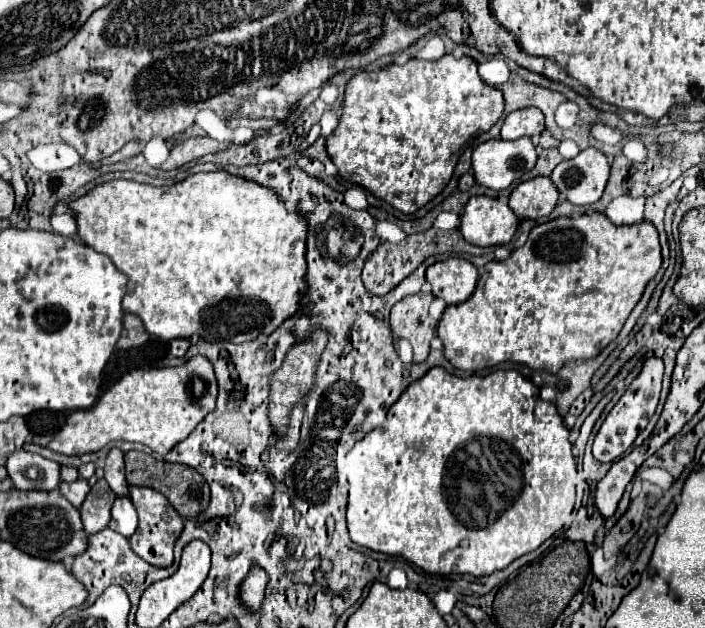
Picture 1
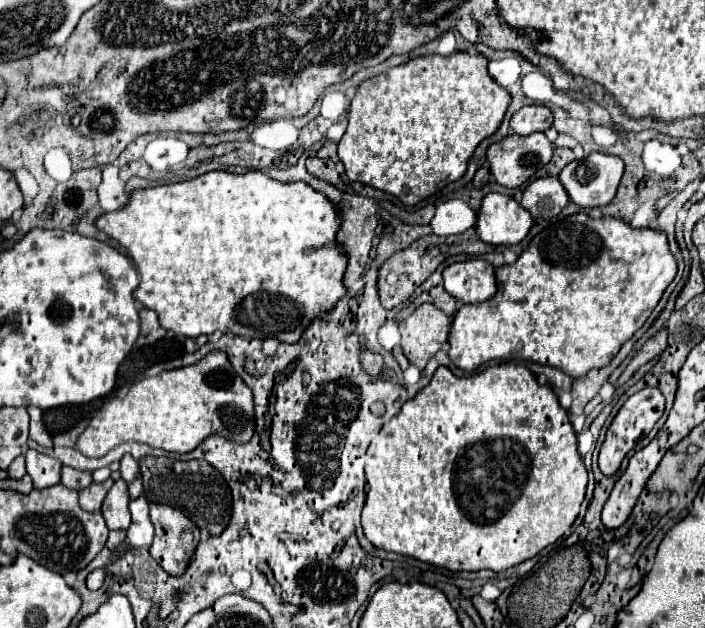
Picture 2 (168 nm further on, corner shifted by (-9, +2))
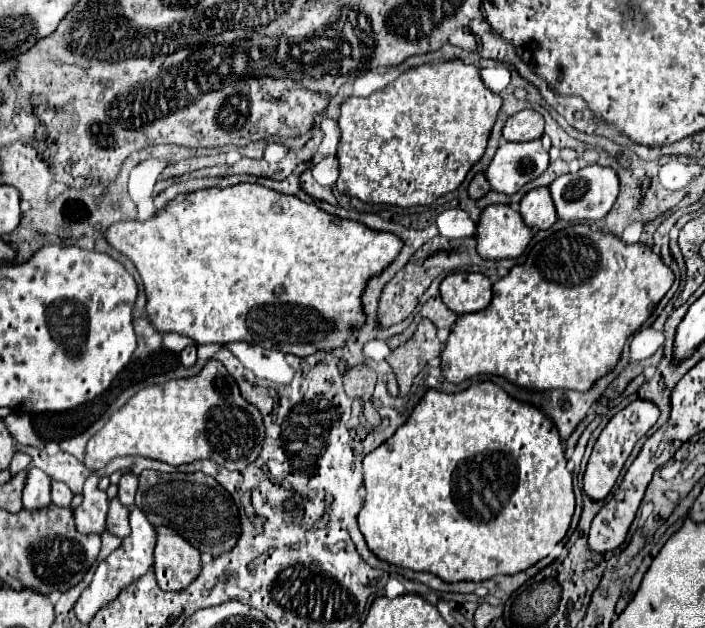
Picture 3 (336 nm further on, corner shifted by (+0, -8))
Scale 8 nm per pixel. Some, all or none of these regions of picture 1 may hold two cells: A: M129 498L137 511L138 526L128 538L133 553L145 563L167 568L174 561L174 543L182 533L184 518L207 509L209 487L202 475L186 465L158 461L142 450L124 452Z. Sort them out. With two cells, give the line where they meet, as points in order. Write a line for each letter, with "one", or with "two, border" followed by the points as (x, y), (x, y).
A: two, border (129, 486), (141, 485), (154, 488), (165, 497), (169, 504), (183, 518)

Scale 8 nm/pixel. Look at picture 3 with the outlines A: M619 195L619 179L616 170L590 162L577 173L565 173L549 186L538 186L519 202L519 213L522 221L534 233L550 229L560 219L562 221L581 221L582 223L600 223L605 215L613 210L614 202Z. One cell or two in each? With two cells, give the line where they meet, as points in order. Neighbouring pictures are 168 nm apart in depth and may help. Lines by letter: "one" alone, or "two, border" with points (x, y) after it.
A: two, border (549, 186), (548, 190), (558, 218)

